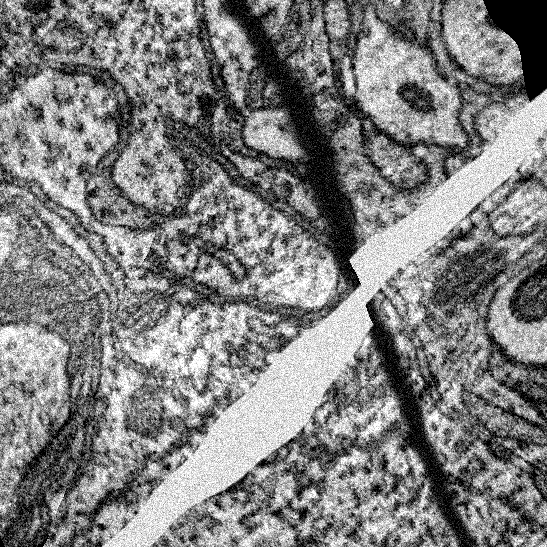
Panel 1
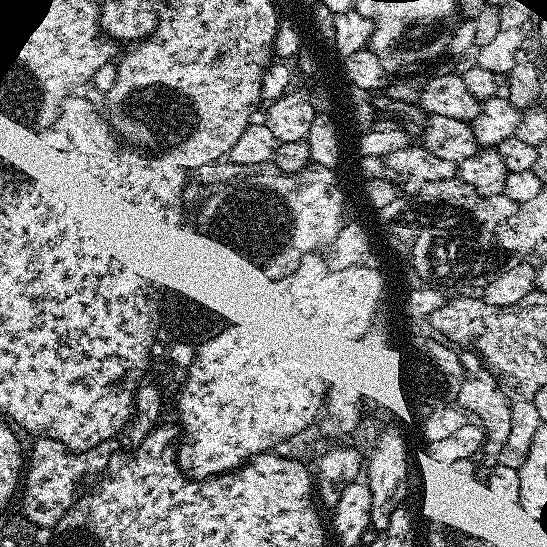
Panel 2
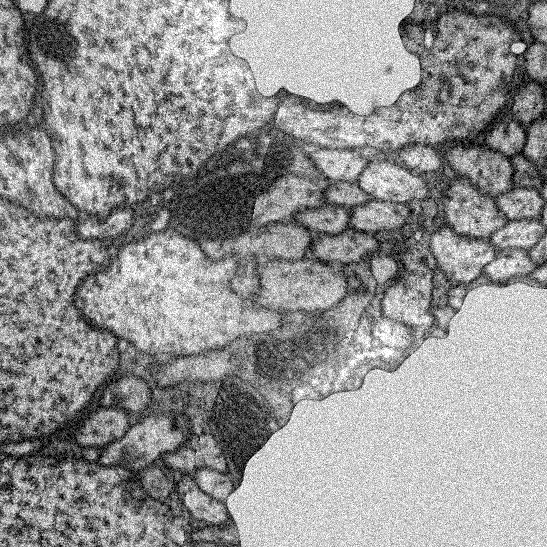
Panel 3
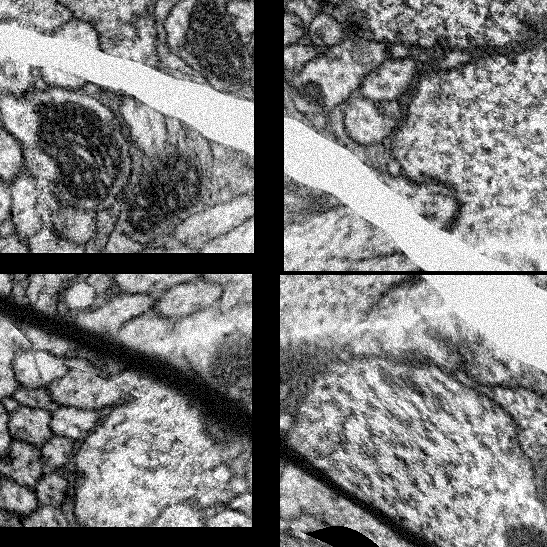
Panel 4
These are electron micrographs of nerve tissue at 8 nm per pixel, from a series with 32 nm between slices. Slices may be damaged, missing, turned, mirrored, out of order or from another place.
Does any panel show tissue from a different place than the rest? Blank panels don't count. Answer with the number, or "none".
1

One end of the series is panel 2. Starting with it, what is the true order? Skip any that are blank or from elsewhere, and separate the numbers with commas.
2, 3, 4

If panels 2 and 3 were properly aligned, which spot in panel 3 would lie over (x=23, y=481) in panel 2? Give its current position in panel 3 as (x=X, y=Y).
(x=0, y=133)

